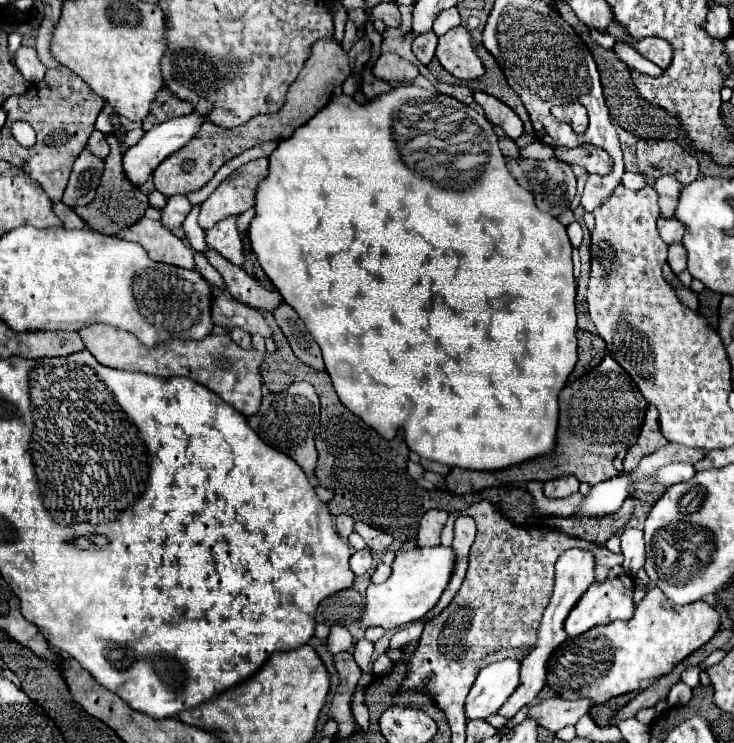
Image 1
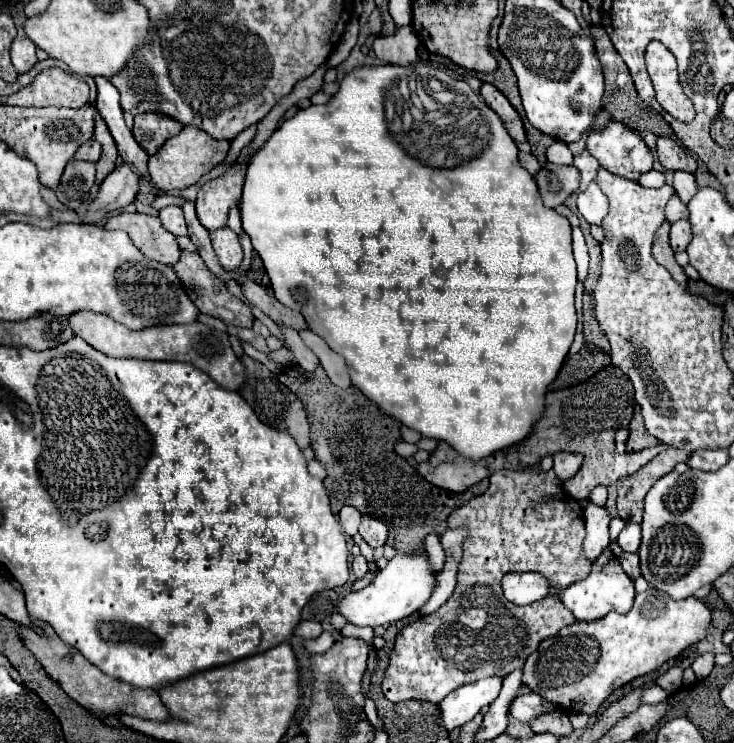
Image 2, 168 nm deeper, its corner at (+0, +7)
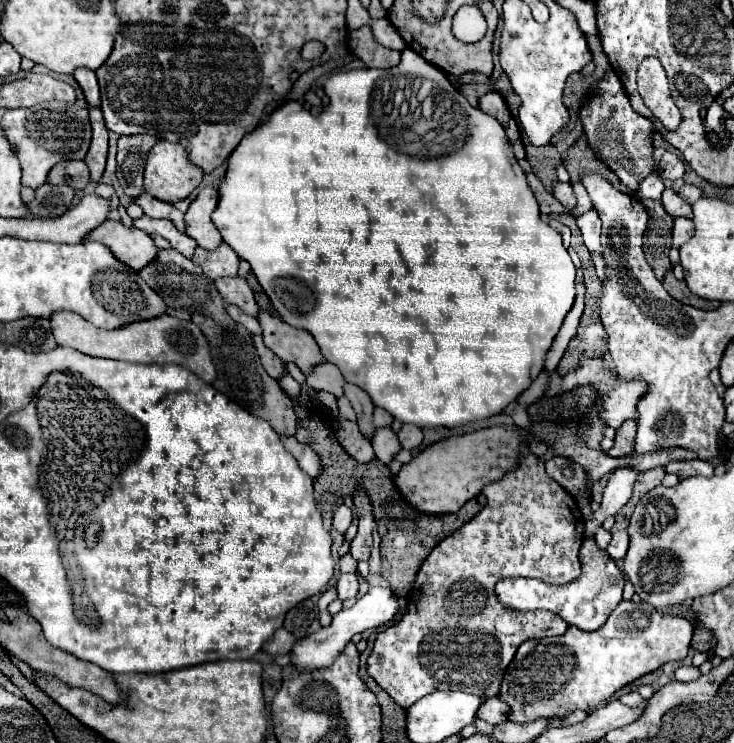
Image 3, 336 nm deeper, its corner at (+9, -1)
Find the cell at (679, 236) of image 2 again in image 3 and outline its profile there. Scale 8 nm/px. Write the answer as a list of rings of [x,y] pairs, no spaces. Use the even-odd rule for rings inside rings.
[[[675,218],[673,248],[681,248],[691,236],[693,236],[693,220],[691,218]]]

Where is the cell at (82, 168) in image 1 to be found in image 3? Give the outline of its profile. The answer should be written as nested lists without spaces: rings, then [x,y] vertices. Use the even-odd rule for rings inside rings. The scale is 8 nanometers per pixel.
[[[43,184],[35,190],[35,200],[27,204],[27,210],[31,216],[37,218],[57,218],[65,214],[71,206],[71,200],[75,196],[75,190],[69,186],[53,186]]]

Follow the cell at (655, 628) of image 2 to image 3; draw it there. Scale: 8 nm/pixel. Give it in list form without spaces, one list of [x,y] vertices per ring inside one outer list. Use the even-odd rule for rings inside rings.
[[[621,602],[603,628],[593,632],[583,632],[577,626],[569,626],[565,634],[553,638],[539,638],[527,640],[519,646],[515,658],[507,666],[507,672],[501,682],[499,698],[509,704],[509,720],[517,724],[533,722],[537,718],[551,718],[551,716],[567,716],[573,710],[591,712],[607,698],[611,698],[619,688],[625,684],[661,668],[667,662],[683,660],[689,652],[689,642],[693,636],[693,626],[689,620],[671,614],[659,614],[647,602]]]

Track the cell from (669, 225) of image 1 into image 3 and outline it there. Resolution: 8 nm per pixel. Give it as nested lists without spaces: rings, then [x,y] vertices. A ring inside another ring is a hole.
[[[665,188],[663,192],[663,198],[661,198],[665,210],[677,218],[677,216],[685,216],[685,218],[691,218],[693,212],[691,212],[691,204],[685,204],[685,200],[681,200],[681,196],[673,190],[673,188]]]

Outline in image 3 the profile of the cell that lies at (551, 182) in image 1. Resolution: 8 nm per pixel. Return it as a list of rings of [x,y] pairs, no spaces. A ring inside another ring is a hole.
[[[555,182],[555,186],[553,186],[553,194],[555,194],[555,198],[565,206],[565,210],[569,210],[569,212],[571,212],[571,210],[575,208],[577,200],[575,200],[575,194],[573,194],[571,184]]]

